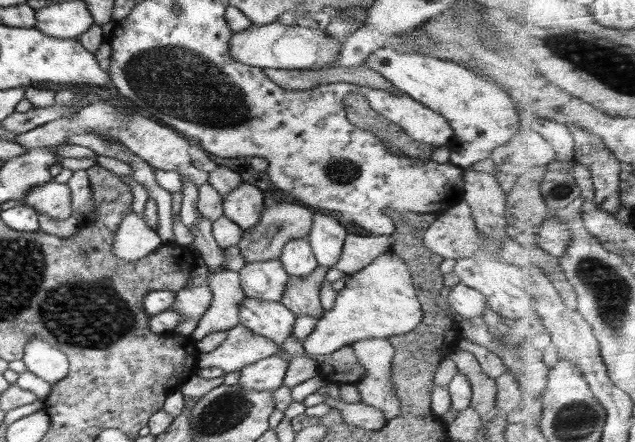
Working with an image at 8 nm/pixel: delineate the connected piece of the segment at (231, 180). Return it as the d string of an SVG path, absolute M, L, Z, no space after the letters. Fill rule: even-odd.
M97 99L74 114L54 119L39 127L34 127L31 131L17 134L16 142L29 150L63 144L64 139L71 134L89 132L97 135L111 134L113 139L121 141L125 147L141 159L144 159L151 167L163 169L163 171L177 171L179 175L186 175L197 186L204 183L211 184L219 192L223 200L229 195L230 189L237 188L242 182L241 176L228 167L218 166L215 171L211 170L208 173L197 169L191 161L191 156L189 156L188 147L190 145L182 135L156 119L147 118L134 112L122 113L114 105L111 105L108 100Z

